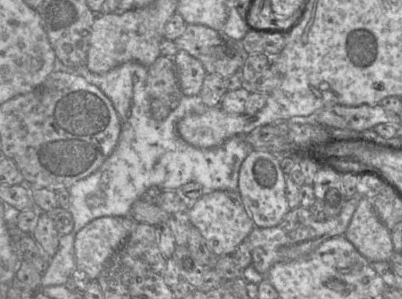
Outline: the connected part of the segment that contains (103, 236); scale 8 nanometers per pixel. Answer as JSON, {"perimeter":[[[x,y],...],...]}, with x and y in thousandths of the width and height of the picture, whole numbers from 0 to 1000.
{"perimeter":[[[251,726],[211,753],[187,789],[189,900],[239,936],[271,863],[343,749],[321,726]]]}

